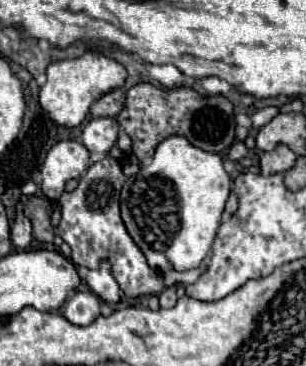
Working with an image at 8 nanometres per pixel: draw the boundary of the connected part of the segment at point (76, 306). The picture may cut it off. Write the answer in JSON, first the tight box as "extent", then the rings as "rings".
{"extent":[63,291,101,325],"rings":[[[75,291],[67,303],[65,303],[65,309],[63,309],[63,315],[65,319],[69,319],[73,325],[89,325],[91,321],[95,321],[101,313],[99,313],[99,297],[91,291],[87,293],[81,293],[81,291]]]}

